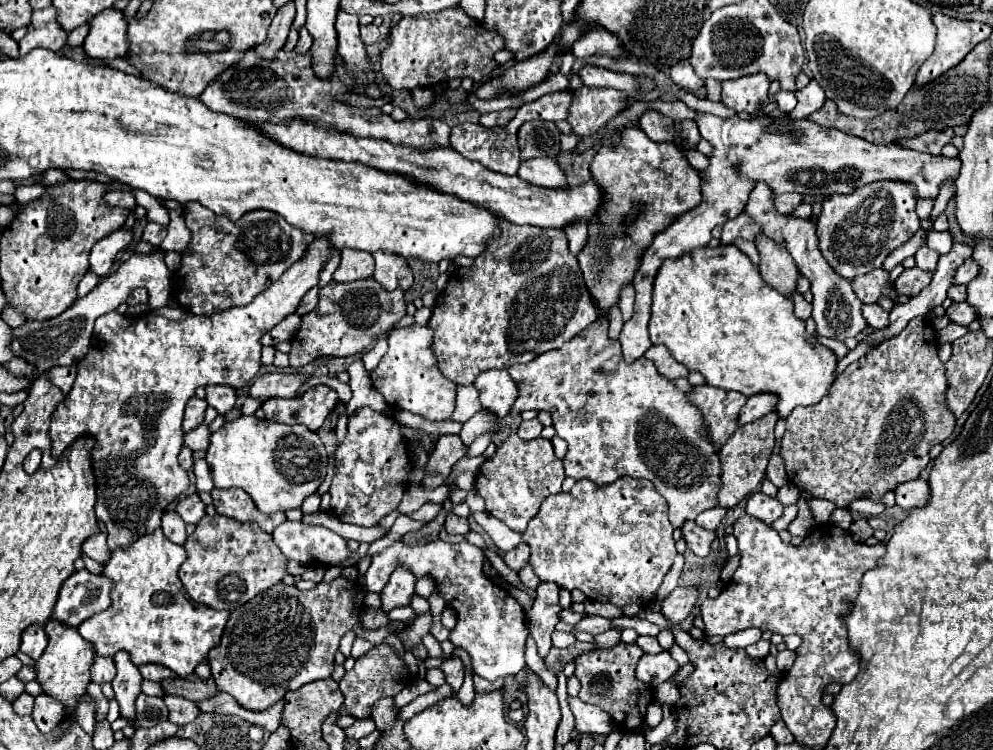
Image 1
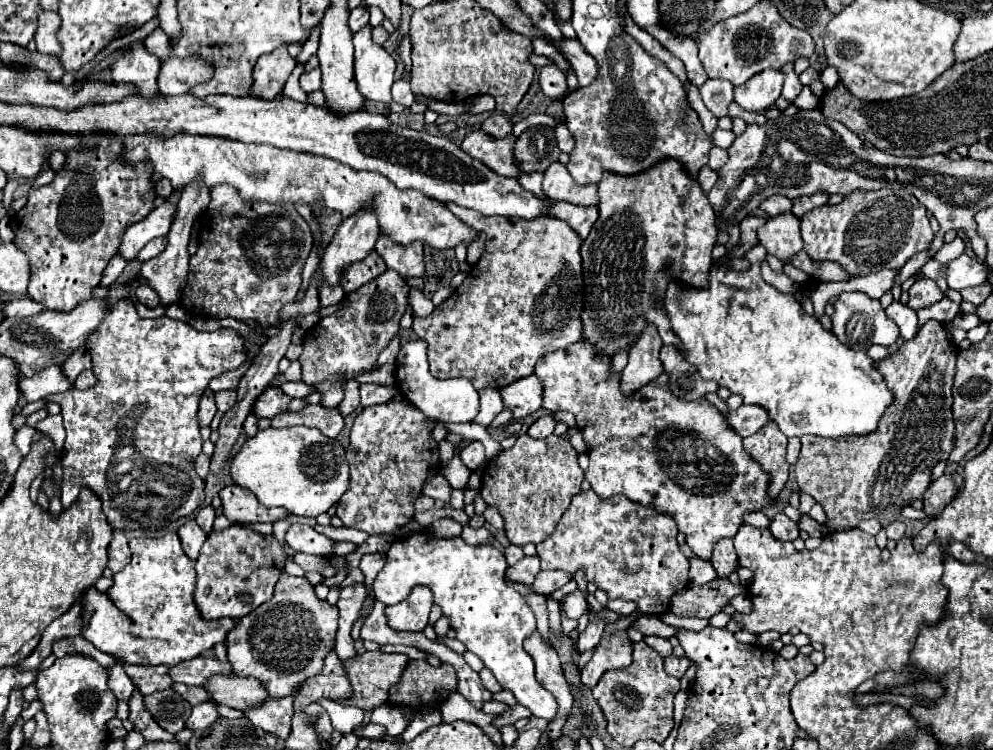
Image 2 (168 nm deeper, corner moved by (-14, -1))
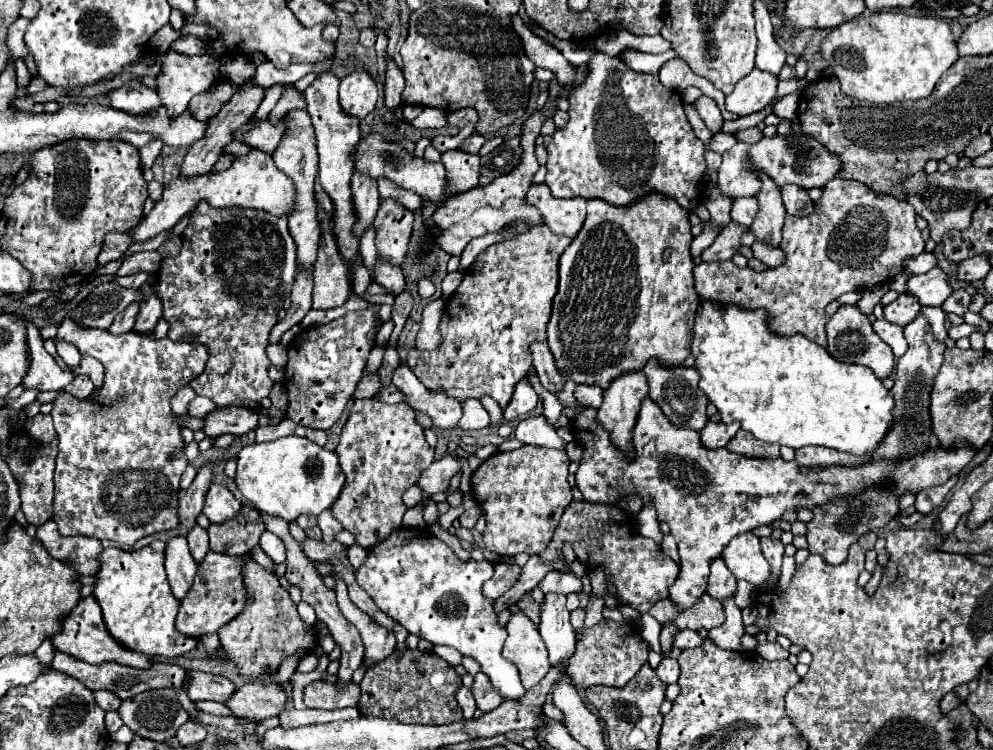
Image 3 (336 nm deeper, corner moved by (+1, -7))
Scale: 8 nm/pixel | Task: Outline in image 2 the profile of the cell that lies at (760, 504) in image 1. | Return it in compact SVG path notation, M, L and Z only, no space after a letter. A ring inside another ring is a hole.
M779 513L773 521L771 521L771 533L775 539L779 541L795 541L799 537L799 527L797 523L793 523L787 515Z

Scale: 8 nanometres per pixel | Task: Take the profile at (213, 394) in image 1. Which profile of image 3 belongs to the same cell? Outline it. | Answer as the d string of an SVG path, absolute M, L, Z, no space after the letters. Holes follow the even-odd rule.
M196 397L194 401L192 401L192 407L188 407L188 411L190 411L190 417L206 417L208 413L212 413L216 409L216 405L212 403L212 399L208 399L208 397Z

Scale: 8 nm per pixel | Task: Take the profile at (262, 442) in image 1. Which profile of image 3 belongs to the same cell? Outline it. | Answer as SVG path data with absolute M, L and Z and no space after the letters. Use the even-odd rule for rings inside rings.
M282 437L268 443L244 445L238 453L234 483L258 511L290 523L300 515L320 515L328 511L342 491L344 473L338 467L336 453L304 437Z

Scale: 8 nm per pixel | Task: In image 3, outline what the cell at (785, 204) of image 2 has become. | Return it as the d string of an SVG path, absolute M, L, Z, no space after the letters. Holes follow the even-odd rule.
M736 199L732 205L732 221L750 227L754 217L758 213L758 201L756 199Z

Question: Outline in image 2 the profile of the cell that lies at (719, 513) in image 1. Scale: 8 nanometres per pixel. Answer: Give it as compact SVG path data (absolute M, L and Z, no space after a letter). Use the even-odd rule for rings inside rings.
M762 512L745 513L745 524L757 528L768 528L771 520Z

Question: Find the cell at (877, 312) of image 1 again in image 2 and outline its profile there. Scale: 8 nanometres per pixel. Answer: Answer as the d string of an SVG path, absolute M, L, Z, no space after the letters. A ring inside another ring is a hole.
M891 303L887 309L885 309L887 317L893 319L897 323L897 327L901 329L901 337L905 341L913 339L919 331L919 321L917 321L917 313L911 311L907 305L903 303Z

